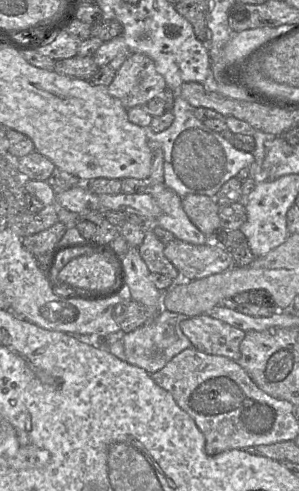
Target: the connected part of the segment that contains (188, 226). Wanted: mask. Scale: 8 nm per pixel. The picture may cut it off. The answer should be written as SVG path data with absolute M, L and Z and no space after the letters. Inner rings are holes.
M164 185L150 186L150 193L160 208L160 215L156 224L170 231L175 239L195 244L203 245L208 239L189 219L185 213L181 196Z

